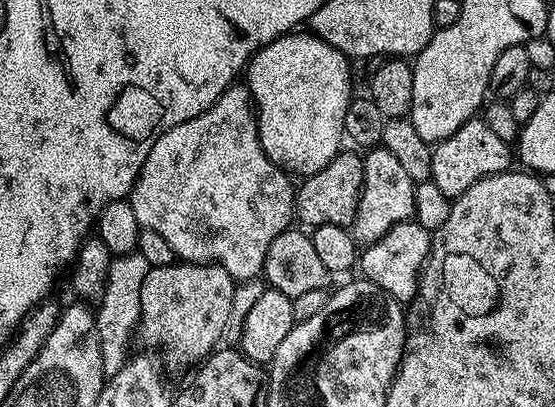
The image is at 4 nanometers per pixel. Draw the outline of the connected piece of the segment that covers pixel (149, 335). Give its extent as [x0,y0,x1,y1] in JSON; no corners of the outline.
[139,260,238,366]

